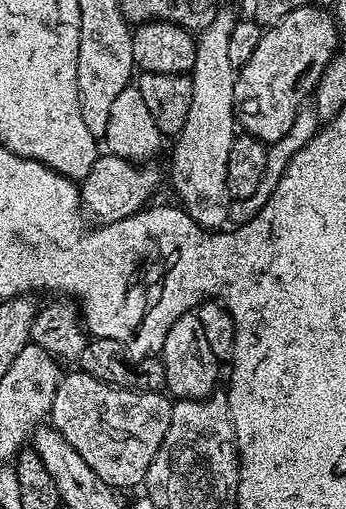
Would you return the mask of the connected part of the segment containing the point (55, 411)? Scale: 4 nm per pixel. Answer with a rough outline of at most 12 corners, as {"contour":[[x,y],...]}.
{"contour":[[66,373],[50,425],[106,484],[142,485],[172,399]]}

